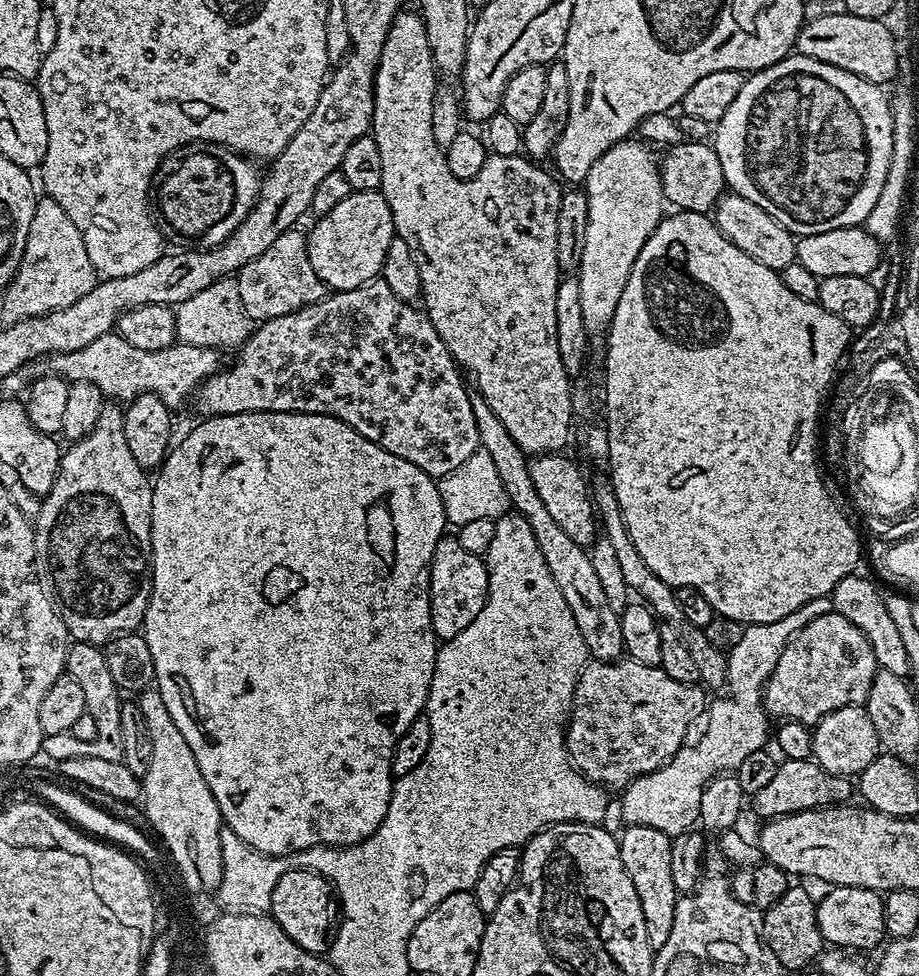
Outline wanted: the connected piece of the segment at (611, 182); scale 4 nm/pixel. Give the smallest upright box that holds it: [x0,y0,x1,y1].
[578,139,666,338]

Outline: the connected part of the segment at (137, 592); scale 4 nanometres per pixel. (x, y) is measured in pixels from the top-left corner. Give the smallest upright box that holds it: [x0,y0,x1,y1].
[34,403,152,645]

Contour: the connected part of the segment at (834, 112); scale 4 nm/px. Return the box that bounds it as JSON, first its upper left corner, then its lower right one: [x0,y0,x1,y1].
[714,54,892,237]

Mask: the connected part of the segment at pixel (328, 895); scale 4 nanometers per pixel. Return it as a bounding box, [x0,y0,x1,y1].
[270,866,341,954]

